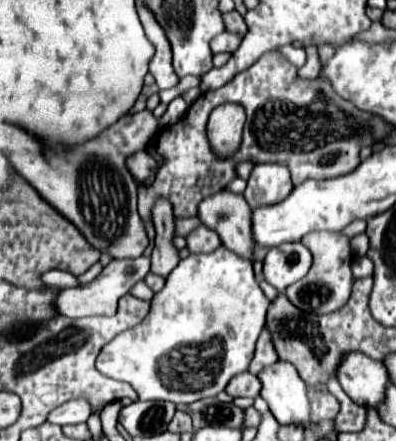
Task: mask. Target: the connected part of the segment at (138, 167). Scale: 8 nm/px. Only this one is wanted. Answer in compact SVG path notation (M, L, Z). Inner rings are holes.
M141 150L127 158L127 168L135 180L149 180L157 172L157 160L147 150Z

